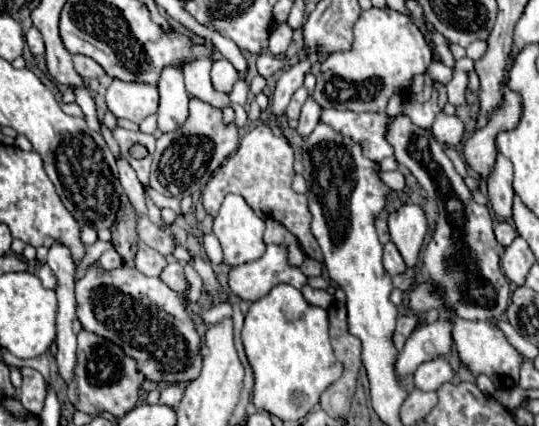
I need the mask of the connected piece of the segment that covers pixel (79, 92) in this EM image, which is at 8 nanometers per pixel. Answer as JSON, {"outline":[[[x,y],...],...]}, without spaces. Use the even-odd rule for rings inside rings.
{"outline":[[[74,88],[74,94],[76,94],[76,104],[84,110],[86,114],[86,122],[88,126],[94,130],[94,132],[100,132],[100,124],[96,120],[96,106],[94,106],[94,100],[88,92],[88,88]]]}

